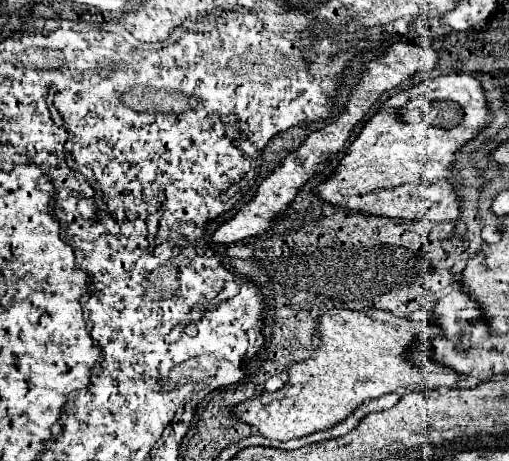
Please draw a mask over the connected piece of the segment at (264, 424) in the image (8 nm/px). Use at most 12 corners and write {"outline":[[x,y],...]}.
{"outline":[[326,308],[312,356],[234,416],[264,438],[338,424],[398,386],[452,386],[412,368],[428,320]]}

